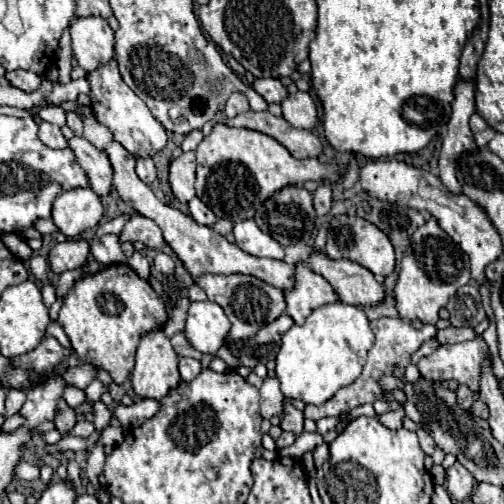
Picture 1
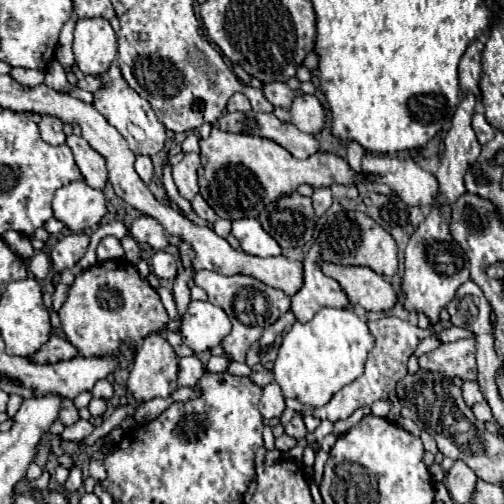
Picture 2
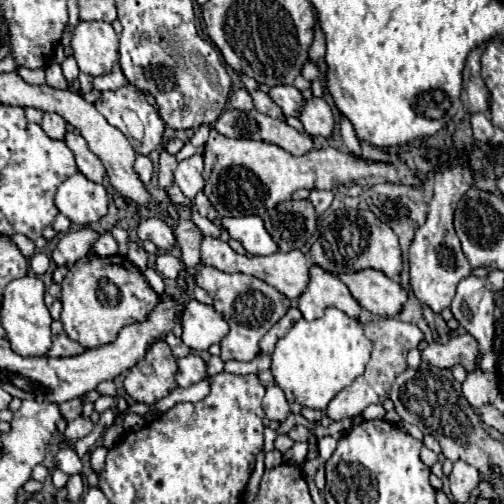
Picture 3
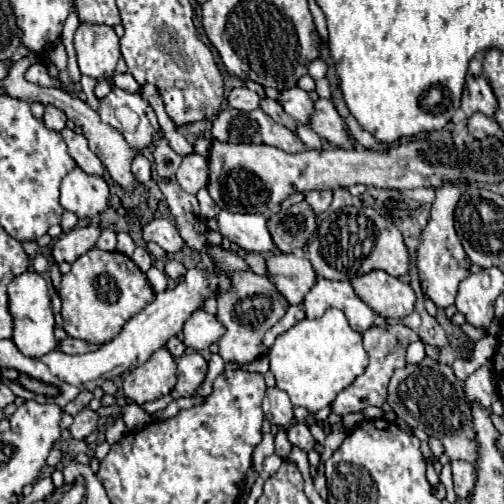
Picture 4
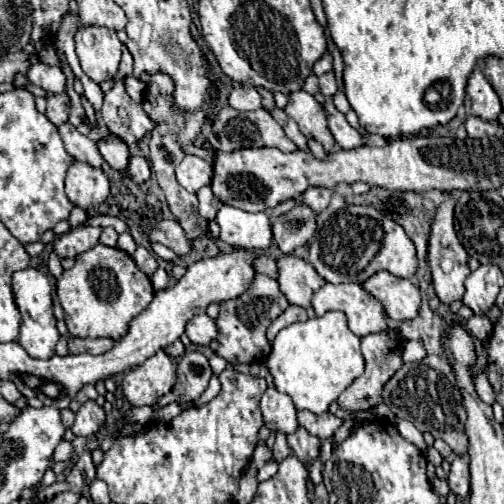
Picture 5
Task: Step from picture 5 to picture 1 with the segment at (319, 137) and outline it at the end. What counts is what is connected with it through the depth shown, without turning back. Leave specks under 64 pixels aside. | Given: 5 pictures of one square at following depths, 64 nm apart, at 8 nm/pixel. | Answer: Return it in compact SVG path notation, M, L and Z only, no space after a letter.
M258 78L254 82L254 90L260 92L266 102L274 102L274 104L280 104L288 96L288 88L280 80L260 80Z

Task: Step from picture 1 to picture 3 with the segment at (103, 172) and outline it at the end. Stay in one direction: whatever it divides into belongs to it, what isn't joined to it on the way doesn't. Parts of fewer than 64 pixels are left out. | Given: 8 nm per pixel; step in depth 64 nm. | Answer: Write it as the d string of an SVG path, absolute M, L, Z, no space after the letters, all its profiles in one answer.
M66 132L64 142L66 142L68 148L72 150L72 154L74 154L74 158L76 158L76 164L78 164L78 170L80 170L84 176L88 176L88 180L102 182L104 176L106 176L106 170L104 170L104 166L100 164L98 156L90 152L86 140L84 140L80 134Z

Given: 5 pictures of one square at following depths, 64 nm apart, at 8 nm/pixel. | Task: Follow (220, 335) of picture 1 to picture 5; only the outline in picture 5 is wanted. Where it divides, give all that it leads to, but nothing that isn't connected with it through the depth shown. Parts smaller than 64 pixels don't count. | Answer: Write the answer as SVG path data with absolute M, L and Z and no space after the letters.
M200 314L200 316L194 316L186 324L186 334L192 340L192 344L206 346L218 336L218 328L216 328L216 322L208 314Z

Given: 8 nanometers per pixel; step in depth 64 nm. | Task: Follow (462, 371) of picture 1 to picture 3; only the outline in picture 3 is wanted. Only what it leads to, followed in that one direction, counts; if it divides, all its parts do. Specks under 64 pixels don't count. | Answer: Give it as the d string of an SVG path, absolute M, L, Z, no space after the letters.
M470 334L454 336L450 342L440 344L432 342L422 350L422 360L428 360L432 366L438 368L452 368L454 364L464 364L468 372L472 372L474 360L478 354L478 344Z

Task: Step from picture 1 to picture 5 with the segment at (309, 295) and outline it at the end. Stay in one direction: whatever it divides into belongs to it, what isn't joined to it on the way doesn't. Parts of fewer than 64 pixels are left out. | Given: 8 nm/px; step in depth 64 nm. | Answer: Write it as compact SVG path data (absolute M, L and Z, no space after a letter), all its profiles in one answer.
M324 284L312 296L312 308L316 316L326 312L342 312L348 328L356 336L368 336L376 332L394 334L388 326L388 316L380 300L368 294L360 284Z

